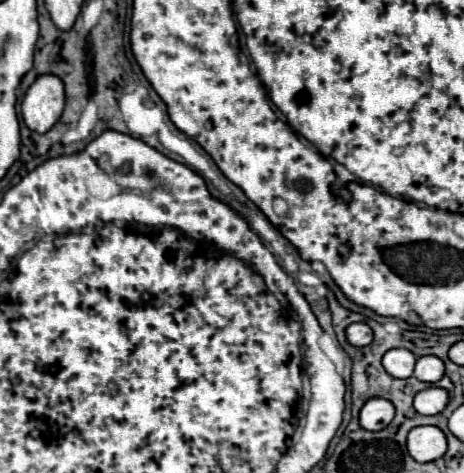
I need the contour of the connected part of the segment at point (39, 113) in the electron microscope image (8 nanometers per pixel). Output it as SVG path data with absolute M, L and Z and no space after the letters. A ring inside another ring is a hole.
M40 75L26 91L22 101L22 117L28 129L46 133L64 111L64 83L60 77Z

